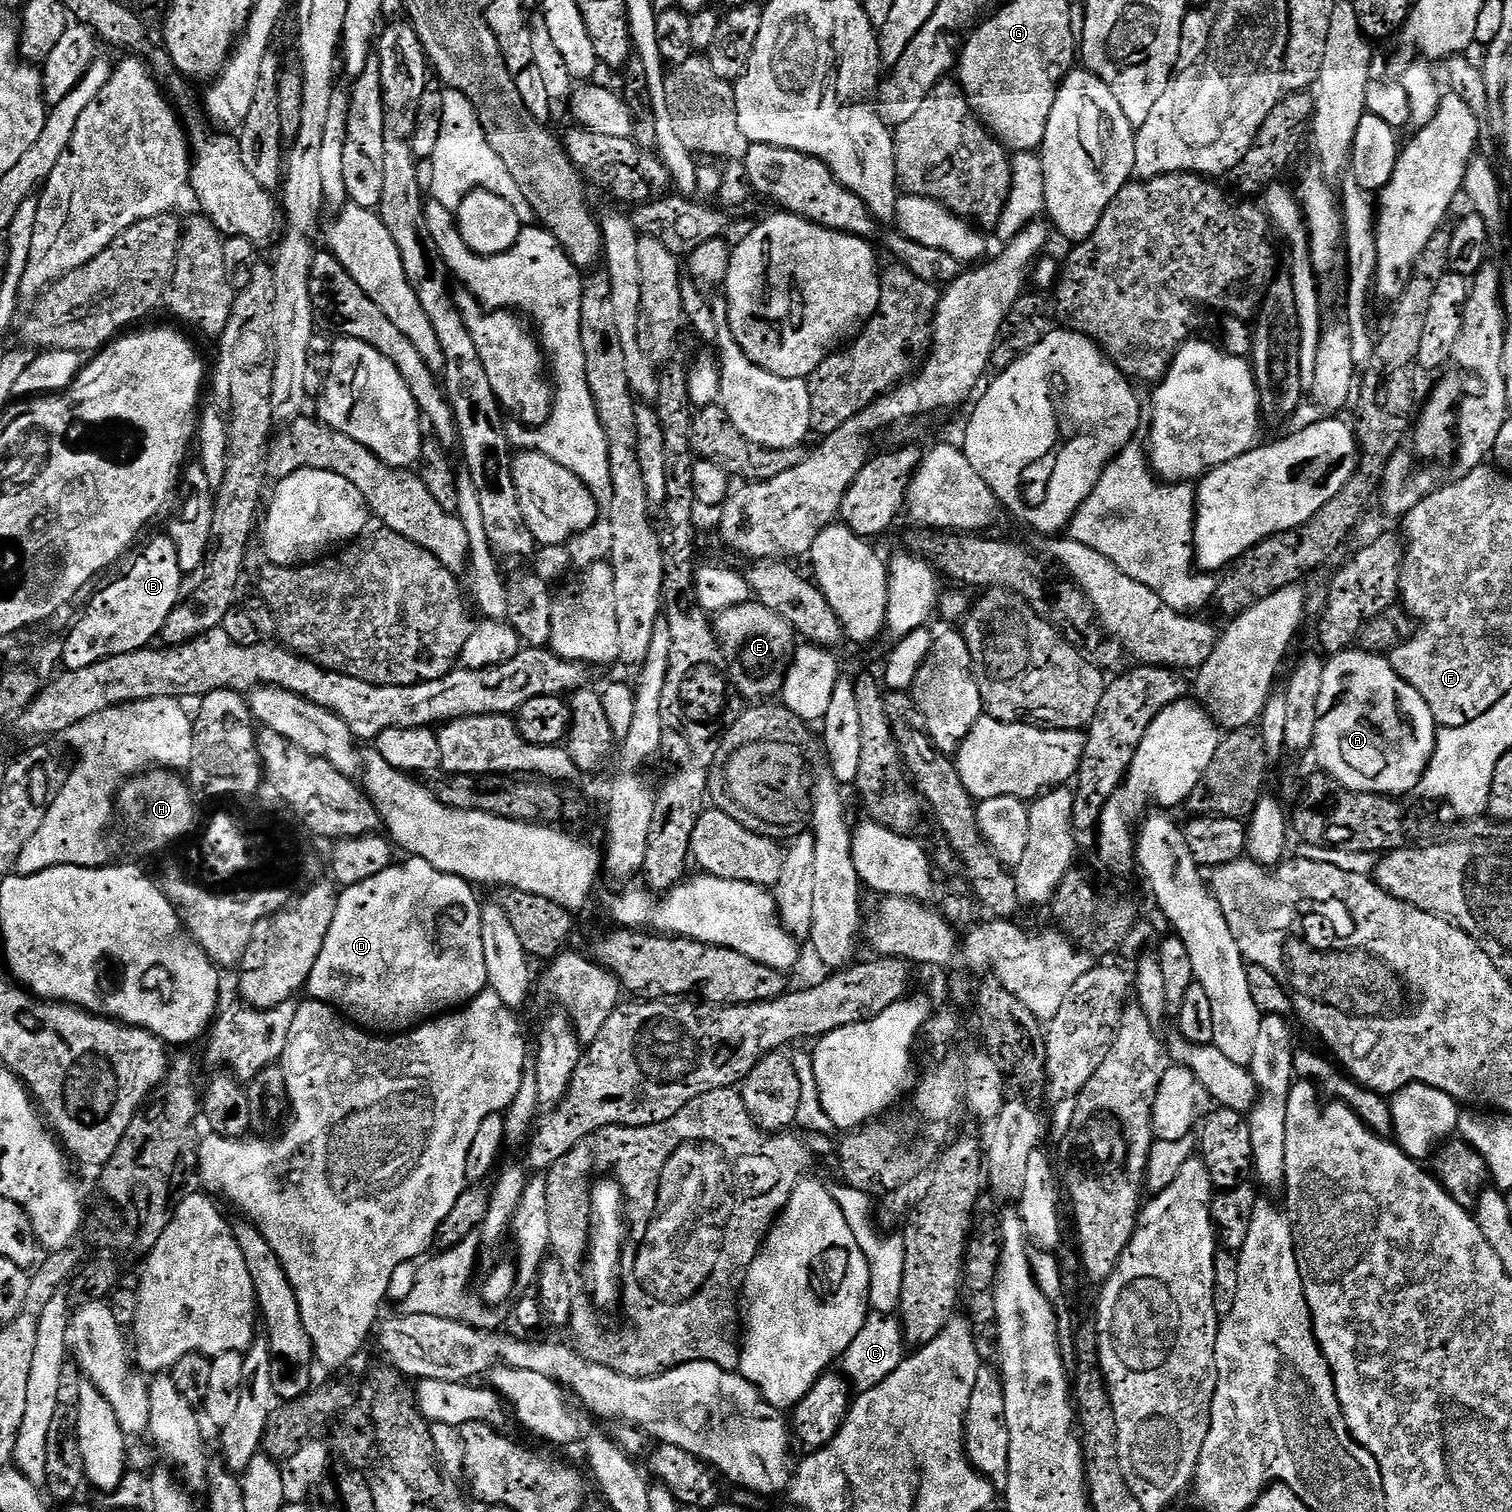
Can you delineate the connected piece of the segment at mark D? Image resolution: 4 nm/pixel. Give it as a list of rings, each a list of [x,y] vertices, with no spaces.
[[[415,858],[405,859],[405,864],[393,863],[391,868],[382,870],[382,874],[374,874],[374,878],[366,878],[366,882],[358,882],[354,886],[344,888],[339,893],[337,913],[326,934],[325,945],[310,971],[306,992],[311,999],[321,1000],[323,1004],[330,1004],[339,1010],[351,1023],[373,1034],[403,1034],[421,1024],[439,1018],[461,1006],[469,1004],[472,999],[489,987],[486,970],[486,955],[482,942],[482,912],[481,901],[476,901],[473,885],[469,881],[451,876],[445,872],[439,872],[430,862]]]

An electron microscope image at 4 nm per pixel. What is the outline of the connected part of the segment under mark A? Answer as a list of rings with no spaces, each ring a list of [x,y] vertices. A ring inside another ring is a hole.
[[[1345,650],[1333,655],[1325,663],[1324,673],[1322,674],[1322,690],[1317,702],[1317,728],[1314,730],[1312,748],[1314,749],[1314,753],[1316,752],[1317,762],[1324,767],[1321,769],[1344,788],[1349,788],[1355,792],[1373,792],[1379,796],[1395,796],[1397,798],[1404,798],[1407,792],[1413,791],[1415,793],[1419,789],[1420,779],[1424,777],[1424,772],[1428,768],[1430,758],[1436,749],[1437,731],[1438,725],[1434,714],[1430,714],[1430,706],[1426,706],[1422,694],[1418,694],[1418,690],[1414,690],[1414,686],[1407,684],[1392,669],[1391,663],[1383,655],[1374,652],[1361,652],[1359,650]]]

